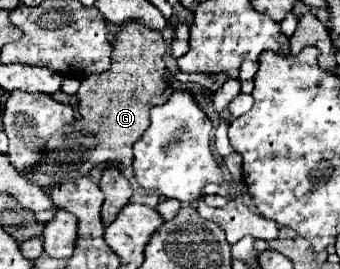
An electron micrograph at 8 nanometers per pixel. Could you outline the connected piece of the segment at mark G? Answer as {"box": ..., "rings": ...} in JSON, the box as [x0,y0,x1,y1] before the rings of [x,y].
{"box":[27,23,173,187],"rings":[[[125,23],[117,33],[111,53],[111,71],[105,75],[89,75],[81,81],[77,91],[79,119],[59,131],[47,141],[45,159],[35,171],[27,171],[29,181],[39,187],[61,179],[77,179],[87,175],[97,163],[117,161],[123,167],[131,167],[133,143],[149,127],[149,107],[165,103],[173,93],[173,87],[163,77],[163,55],[167,43],[161,33],[141,27],[141,23]]]}

